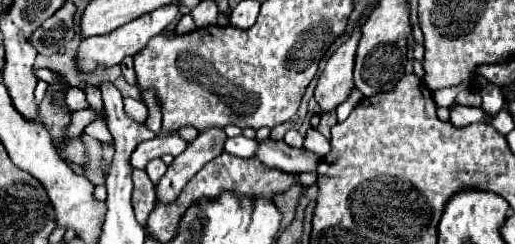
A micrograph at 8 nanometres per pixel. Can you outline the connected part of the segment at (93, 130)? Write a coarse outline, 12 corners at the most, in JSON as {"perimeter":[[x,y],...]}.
{"perimeter":[[95,120],[85,128],[91,138],[113,144],[107,124]]}

